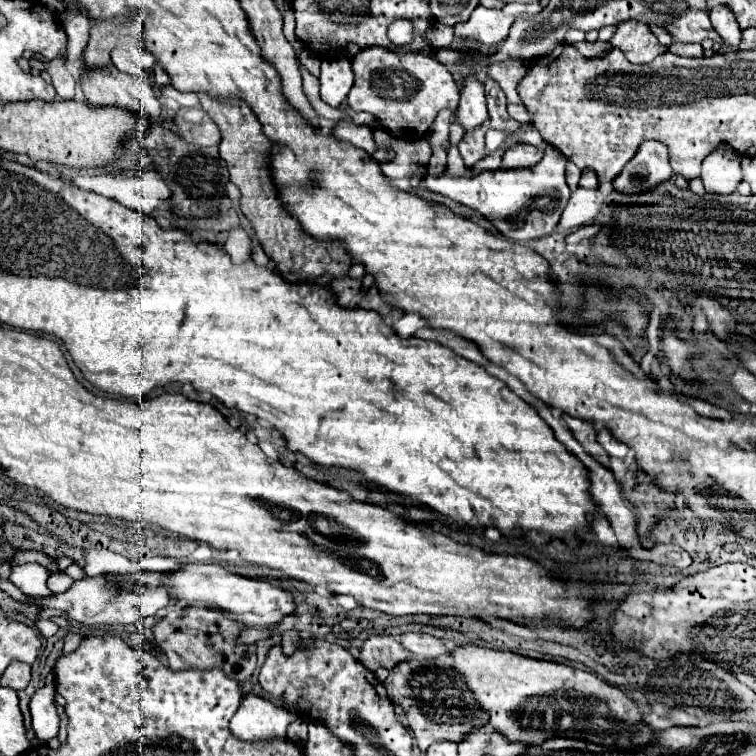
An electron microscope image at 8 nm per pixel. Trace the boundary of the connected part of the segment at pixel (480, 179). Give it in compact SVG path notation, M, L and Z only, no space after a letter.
M546 146L544 158L532 168L516 168L516 170L482 170L478 174L466 176L426 176L426 188L440 192L456 202L462 202L482 216L492 220L492 224L506 236L516 242L536 240L554 232L560 214L568 202L570 188L564 178L566 158L554 150L554 146Z

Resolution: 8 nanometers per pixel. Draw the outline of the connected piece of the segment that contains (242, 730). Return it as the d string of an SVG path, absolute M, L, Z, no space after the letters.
M246 694L234 718L230 720L230 732L242 742L270 742L286 736L286 728L296 720L296 714L272 702Z

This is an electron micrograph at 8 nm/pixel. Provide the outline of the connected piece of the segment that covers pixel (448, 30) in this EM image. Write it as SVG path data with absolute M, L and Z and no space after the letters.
M436 24L432 30L426 32L426 42L434 48L444 48L444 46L450 46L454 40L452 36L452 26L446 26L446 24Z

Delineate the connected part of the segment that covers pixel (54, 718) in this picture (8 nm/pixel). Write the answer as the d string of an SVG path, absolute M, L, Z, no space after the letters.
M42 686L30 698L30 714L32 714L32 728L36 738L48 742L58 734L58 714L54 706L54 686Z

